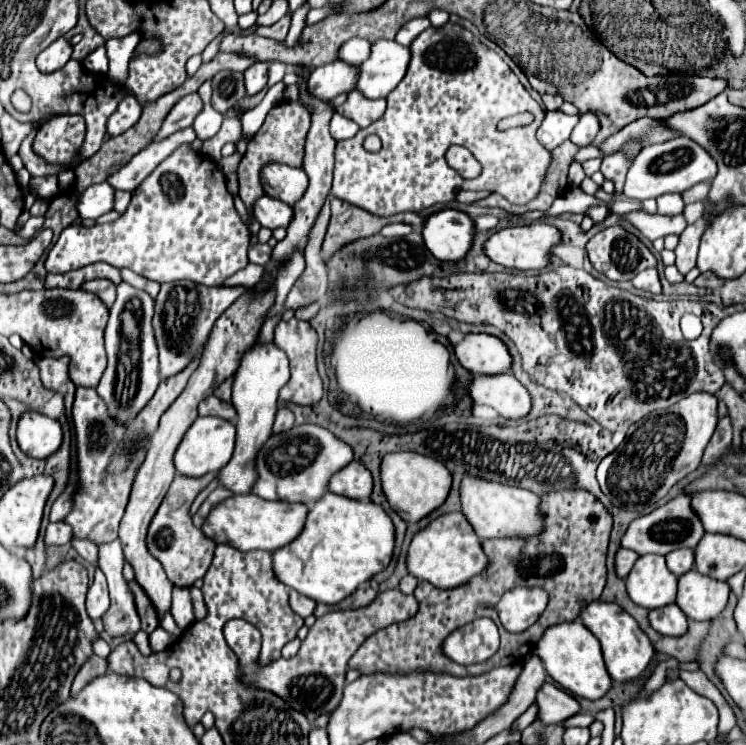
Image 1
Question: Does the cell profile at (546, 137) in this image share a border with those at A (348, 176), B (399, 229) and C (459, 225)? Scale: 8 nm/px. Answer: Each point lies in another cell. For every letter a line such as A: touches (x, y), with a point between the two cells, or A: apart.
A: touches (536, 135)
B: apart
C: apart

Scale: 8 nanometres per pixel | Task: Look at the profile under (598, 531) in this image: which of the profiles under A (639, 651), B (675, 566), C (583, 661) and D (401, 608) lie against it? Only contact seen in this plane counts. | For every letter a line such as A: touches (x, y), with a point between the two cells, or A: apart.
A: touches (583, 604)
B: apart
C: touches (550, 626)
D: touches (386, 626)

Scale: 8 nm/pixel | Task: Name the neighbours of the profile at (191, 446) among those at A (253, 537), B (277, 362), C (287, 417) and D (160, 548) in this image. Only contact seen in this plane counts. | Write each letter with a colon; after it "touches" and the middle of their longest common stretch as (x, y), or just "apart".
A: apart
B: touches (233, 450)
C: apart
D: touches (196, 476)

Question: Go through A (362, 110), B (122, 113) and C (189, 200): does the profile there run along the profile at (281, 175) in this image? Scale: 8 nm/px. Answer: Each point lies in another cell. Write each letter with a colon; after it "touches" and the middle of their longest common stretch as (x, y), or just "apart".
A: apart
B: apart
C: apart

